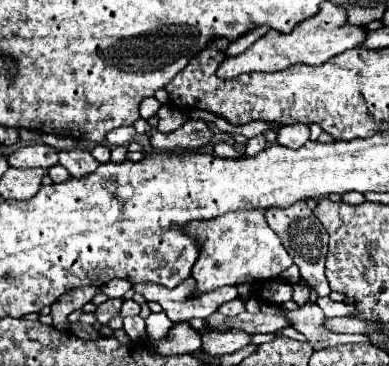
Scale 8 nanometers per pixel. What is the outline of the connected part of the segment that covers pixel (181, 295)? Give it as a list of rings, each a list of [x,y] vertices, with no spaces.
[[[192,277],[182,281],[176,289],[164,289],[164,285],[140,283],[134,285],[134,291],[140,293],[146,301],[156,301],[162,305],[164,313],[174,321],[188,321],[192,317],[208,317],[222,303],[238,297],[236,287],[220,287],[212,293],[196,293],[196,285]]]

